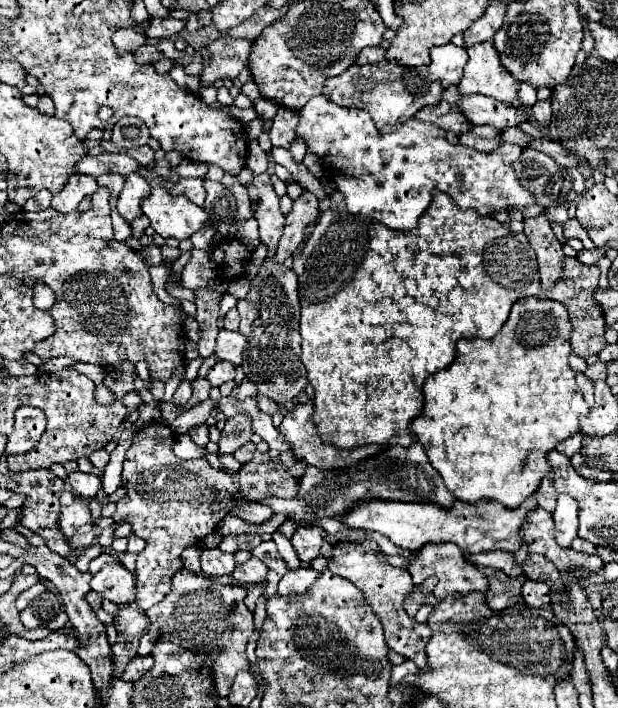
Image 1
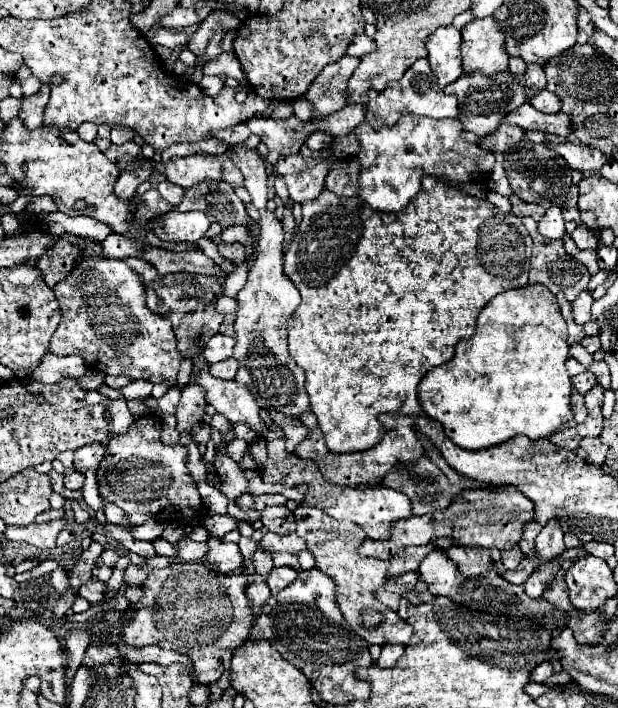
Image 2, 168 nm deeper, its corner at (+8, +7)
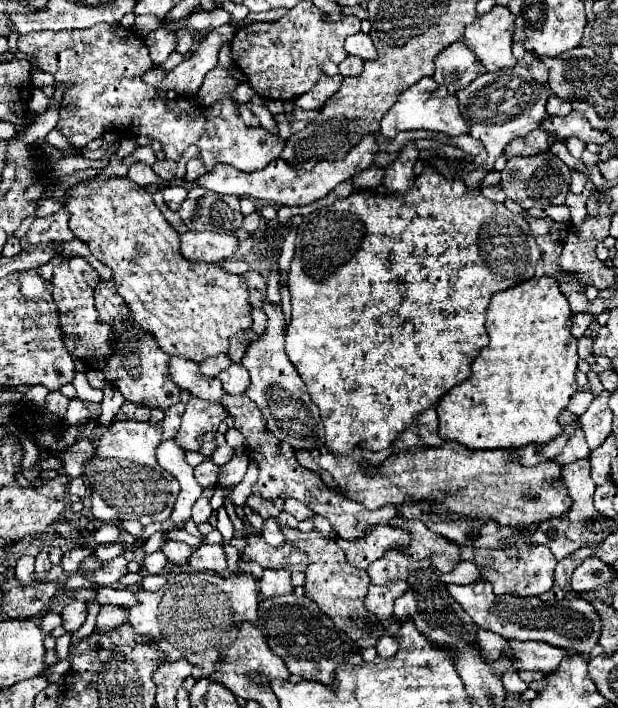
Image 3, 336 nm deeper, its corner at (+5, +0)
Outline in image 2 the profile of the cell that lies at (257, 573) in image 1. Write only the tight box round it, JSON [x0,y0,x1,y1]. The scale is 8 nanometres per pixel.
[204,540,242,574]

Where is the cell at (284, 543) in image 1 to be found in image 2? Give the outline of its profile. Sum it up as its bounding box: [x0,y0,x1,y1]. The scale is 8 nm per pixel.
[260,506,296,534]

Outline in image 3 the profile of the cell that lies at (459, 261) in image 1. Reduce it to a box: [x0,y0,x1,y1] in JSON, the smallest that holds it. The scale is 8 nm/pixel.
[285,171,541,455]

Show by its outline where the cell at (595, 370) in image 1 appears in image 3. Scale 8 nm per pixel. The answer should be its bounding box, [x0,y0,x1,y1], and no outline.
[567,391,593,415]

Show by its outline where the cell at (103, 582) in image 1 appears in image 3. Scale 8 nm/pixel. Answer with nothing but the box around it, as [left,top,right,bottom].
[61,601,87,631]

